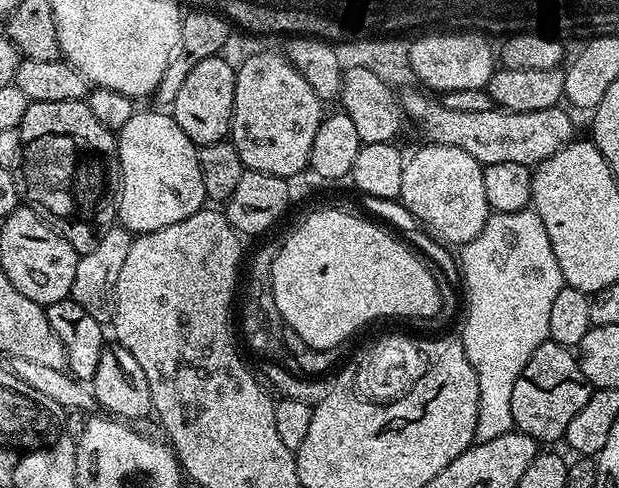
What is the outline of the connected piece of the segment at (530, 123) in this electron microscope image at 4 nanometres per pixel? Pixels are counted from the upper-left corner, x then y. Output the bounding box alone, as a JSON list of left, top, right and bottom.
[400,91,575,166]

